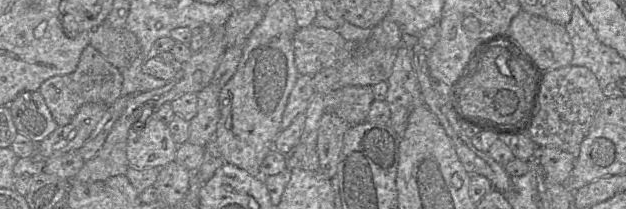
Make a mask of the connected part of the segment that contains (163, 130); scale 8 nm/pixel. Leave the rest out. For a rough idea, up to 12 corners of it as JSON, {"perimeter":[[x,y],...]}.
{"perimeter":[[154,115],[128,133],[129,167],[162,168],[178,145]]}

